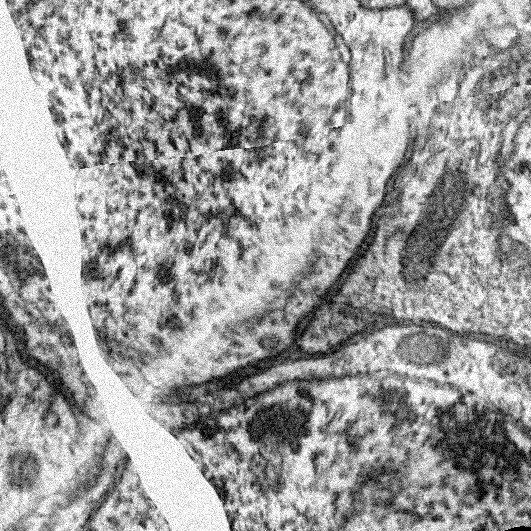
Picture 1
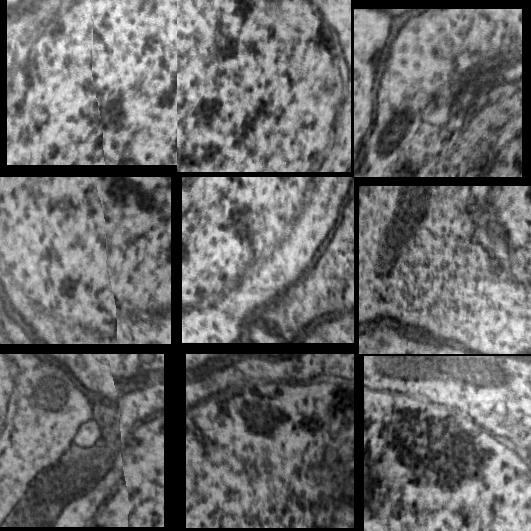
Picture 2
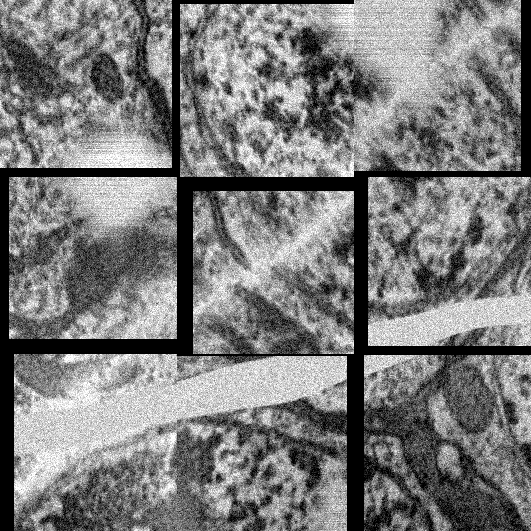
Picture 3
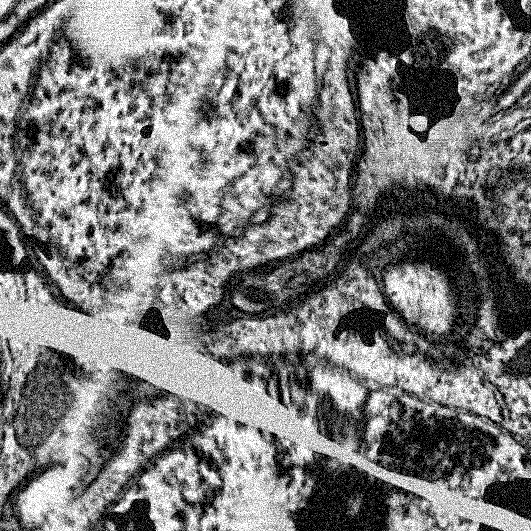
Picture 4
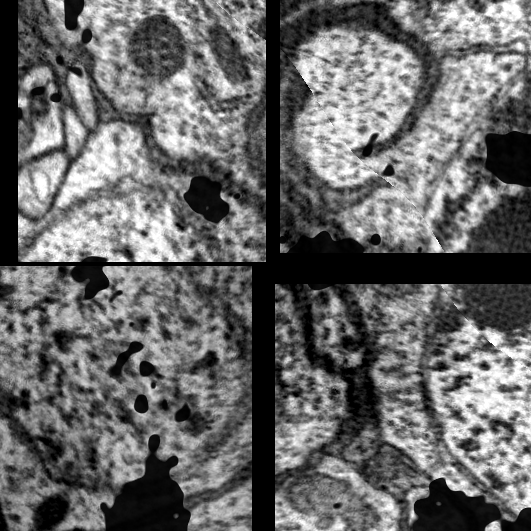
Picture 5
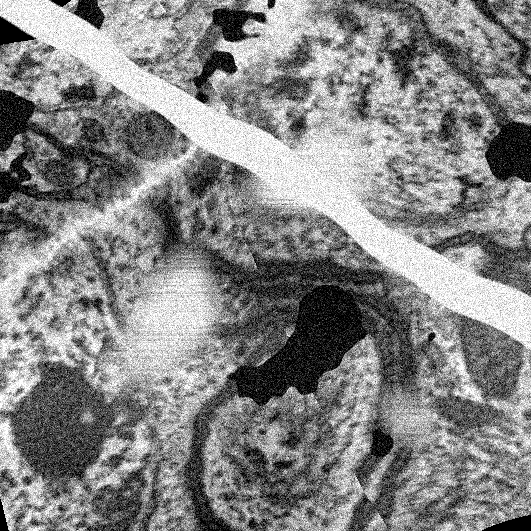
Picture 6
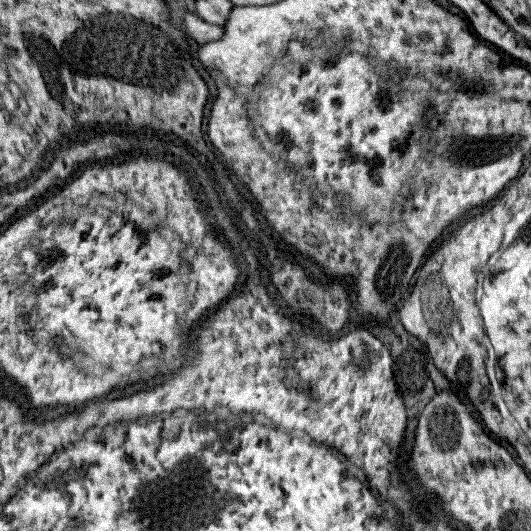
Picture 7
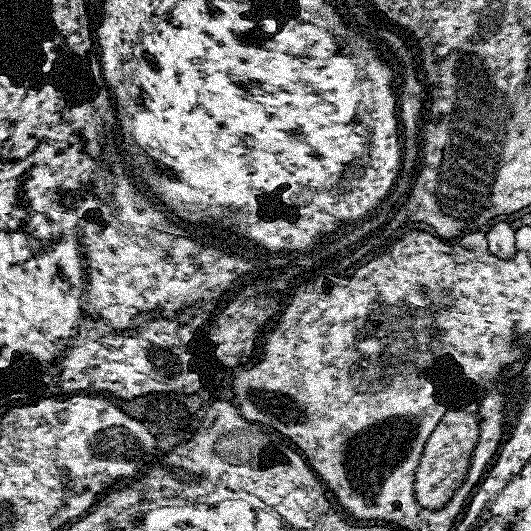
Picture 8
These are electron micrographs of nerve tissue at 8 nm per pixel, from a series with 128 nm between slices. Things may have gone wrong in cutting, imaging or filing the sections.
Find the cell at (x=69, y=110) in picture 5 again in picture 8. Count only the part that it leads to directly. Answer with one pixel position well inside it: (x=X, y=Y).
(x=526, y=240)

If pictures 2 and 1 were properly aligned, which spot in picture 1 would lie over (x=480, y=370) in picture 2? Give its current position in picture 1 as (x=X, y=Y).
(x=526, y=362)

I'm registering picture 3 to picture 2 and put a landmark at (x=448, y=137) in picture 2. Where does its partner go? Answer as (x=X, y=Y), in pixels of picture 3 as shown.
(x=64, y=113)

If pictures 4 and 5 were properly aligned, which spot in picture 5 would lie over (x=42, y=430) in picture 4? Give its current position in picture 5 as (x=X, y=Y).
(x=369, y=513)

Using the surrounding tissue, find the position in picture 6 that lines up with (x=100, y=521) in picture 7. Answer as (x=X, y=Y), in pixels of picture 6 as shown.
(x=63, y=515)

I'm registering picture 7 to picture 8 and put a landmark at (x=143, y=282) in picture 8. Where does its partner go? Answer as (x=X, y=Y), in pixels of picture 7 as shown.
(x=281, y=377)

